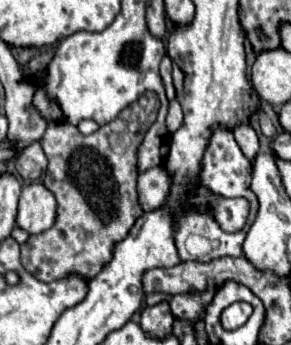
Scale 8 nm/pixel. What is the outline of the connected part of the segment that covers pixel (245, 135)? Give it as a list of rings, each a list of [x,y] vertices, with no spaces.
[[[238,124],[232,132],[234,132],[234,138],[236,138],[238,146],[246,154],[246,158],[254,160],[254,156],[258,152],[258,136],[256,136],[254,128],[250,124]]]

